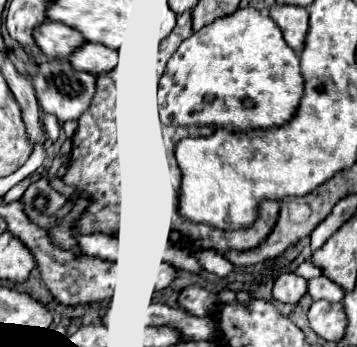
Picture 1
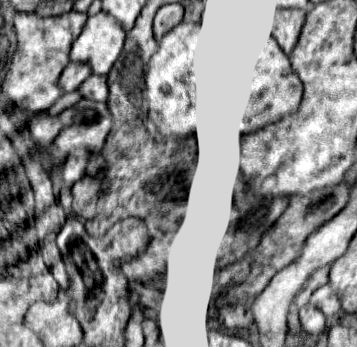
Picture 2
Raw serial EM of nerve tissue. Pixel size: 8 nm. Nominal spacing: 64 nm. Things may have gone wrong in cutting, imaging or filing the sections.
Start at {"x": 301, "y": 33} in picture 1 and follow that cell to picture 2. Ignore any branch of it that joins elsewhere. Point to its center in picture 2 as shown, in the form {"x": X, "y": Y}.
{"x": 286, "y": 24}

